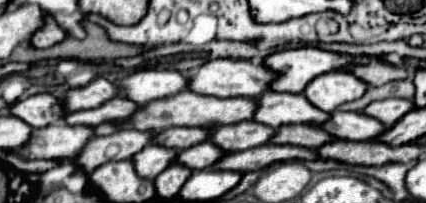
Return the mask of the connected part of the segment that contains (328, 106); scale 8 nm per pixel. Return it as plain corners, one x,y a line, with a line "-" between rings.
332,71
316,77
308,83
304,95
306,99
322,111
332,113
346,101
360,99
368,89
368,83
358,79
350,71

